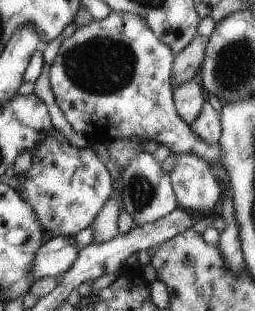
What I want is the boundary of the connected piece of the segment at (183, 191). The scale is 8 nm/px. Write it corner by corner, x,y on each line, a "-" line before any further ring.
178,154
169,176
177,205
188,211
206,215
222,195
210,167
196,156

